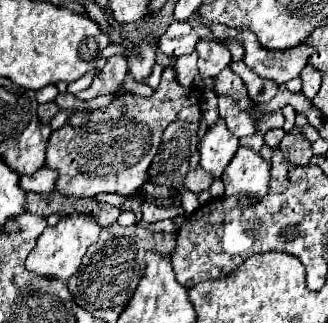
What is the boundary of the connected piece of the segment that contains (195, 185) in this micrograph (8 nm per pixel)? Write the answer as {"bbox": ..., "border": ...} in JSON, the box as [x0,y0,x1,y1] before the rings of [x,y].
{"bbox":[185,153,213,193],"border":[[[193,153],[191,159],[189,159],[191,167],[189,167],[189,173],[185,177],[185,187],[193,193],[199,193],[199,191],[205,191],[209,189],[209,185],[213,183],[211,181],[211,175],[207,175],[203,169],[199,169],[199,153]]]}

